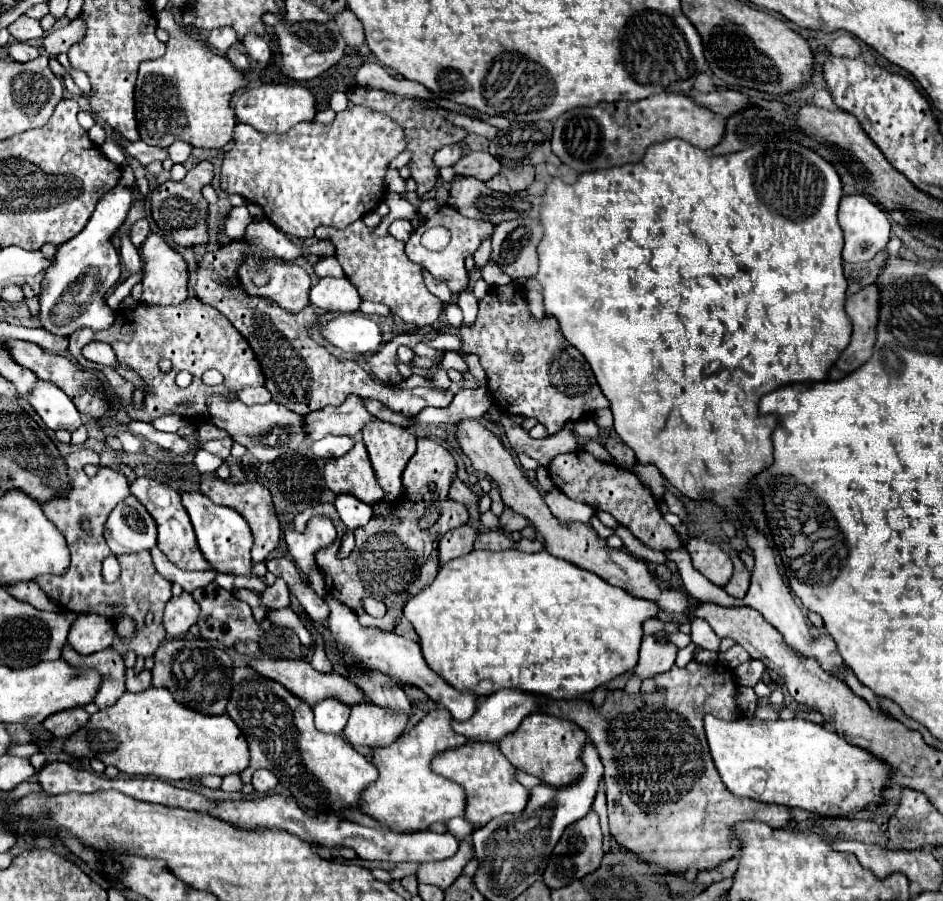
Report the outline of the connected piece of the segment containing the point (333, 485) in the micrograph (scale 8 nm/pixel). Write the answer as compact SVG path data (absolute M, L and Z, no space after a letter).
M362 441L356 443L352 453L326 463L324 481L332 493L350 493L368 505L376 505L384 497L382 489L376 487L376 477Z

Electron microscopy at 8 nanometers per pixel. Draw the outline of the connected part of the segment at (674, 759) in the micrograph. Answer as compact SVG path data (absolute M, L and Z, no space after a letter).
M690 661L684 669L674 665L668 673L654 677L654 681L658 683L656 693L628 695L626 691L610 691L606 695L604 707L600 709L594 709L592 703L580 699L542 699L544 713L574 721L588 733L590 741L596 745L604 763L604 783L612 839L650 865L664 867L672 873L682 873L690 865L698 865L698 869L704 871L736 857L736 851L740 849L740 839L734 835L732 827L740 821L758 819L776 829L786 827L792 821L790 809L786 821L786 807L766 805L748 797L732 795L720 781L720 775L710 757L704 733L704 715L710 713L718 719L736 719L736 713L742 713L736 703L738 683L734 679L734 671L724 665L704 665L698 661Z

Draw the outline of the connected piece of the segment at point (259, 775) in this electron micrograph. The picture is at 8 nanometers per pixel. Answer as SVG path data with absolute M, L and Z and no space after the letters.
M256 769L256 771L254 771L252 787L254 787L258 793L268 793L268 791L272 791L276 785L278 785L278 779L276 779L276 775L272 775L268 769Z

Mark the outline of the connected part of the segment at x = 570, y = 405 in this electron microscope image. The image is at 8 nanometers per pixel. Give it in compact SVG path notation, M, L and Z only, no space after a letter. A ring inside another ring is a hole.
M512 281L510 285L500 285L496 289L490 289L488 295L484 299L480 299L480 311L478 311L478 317L474 323L462 325L462 327L442 323L440 333L452 333L452 335L460 337L460 341L462 341L460 355L476 353L480 357L480 365L486 371L488 389L492 393L494 405L502 413L534 417L538 423L542 423L546 427L548 435L554 435L560 429L564 429L564 425L568 421L576 423L580 419L590 417L596 409L608 407L608 399L602 395L584 355L566 341L566 337L562 335L560 325L554 317L544 317L540 321L534 319L534 315L528 309L528 299L524 295L524 289L516 281ZM514 355L522 355L522 361L514 361L512 359Z

